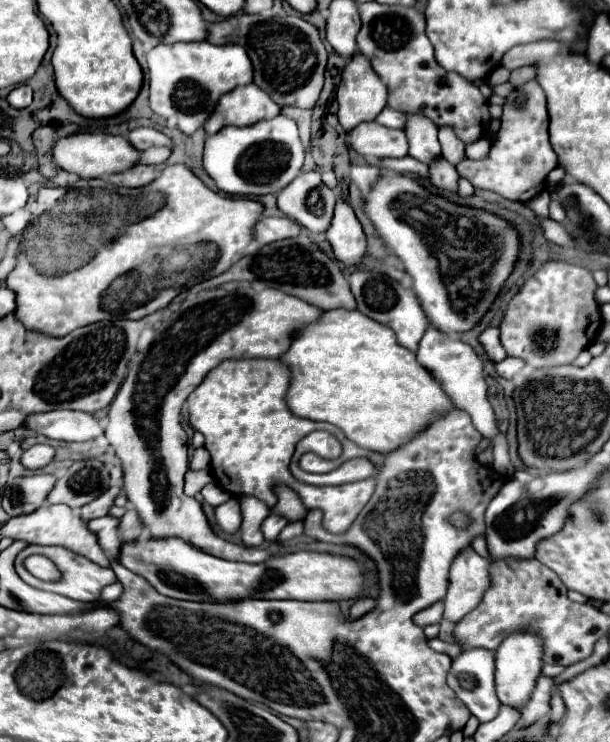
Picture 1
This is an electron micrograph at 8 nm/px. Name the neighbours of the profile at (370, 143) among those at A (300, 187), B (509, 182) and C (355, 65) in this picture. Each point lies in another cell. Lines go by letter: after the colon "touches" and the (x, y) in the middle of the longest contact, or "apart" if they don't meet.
A: apart
B: apart
C: touches (359, 123)

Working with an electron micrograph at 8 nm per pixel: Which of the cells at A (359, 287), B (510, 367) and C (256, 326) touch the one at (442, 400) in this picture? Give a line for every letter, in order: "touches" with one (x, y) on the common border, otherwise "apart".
A: touches (389, 326)
B: apart
C: touches (299, 333)

